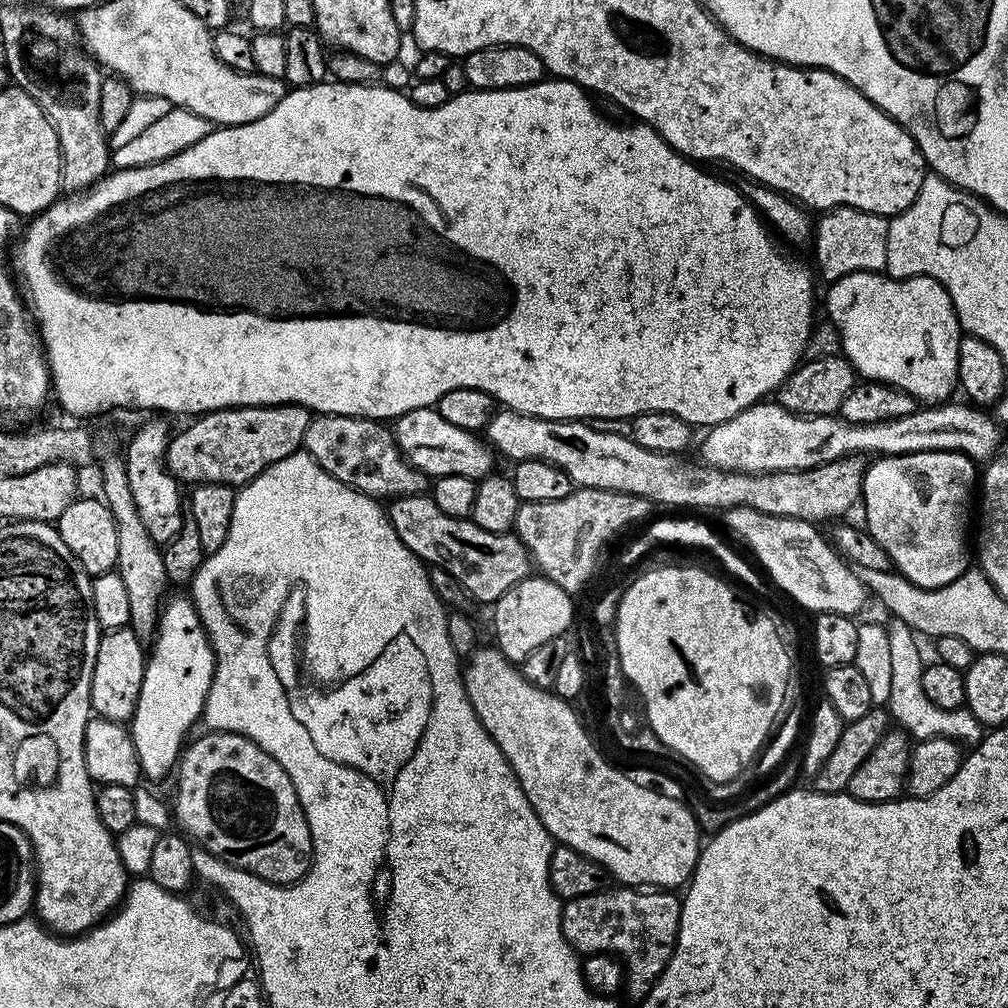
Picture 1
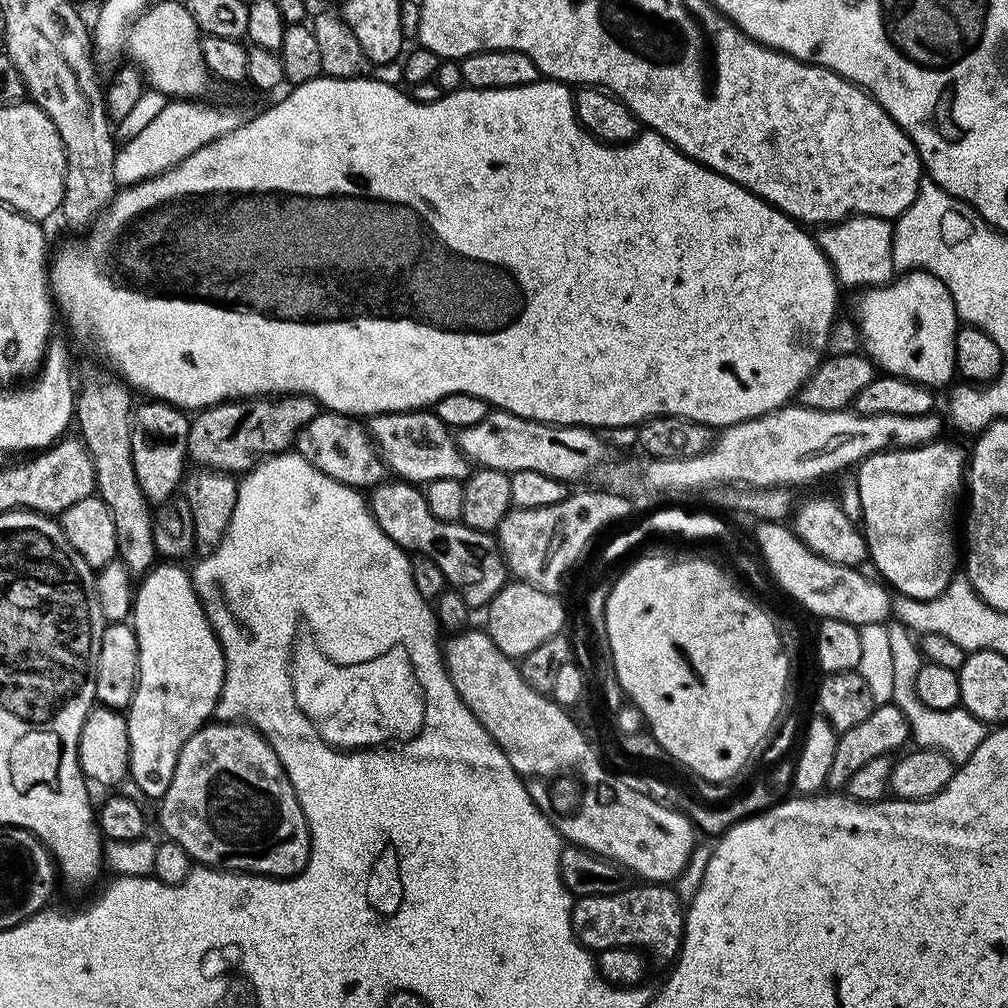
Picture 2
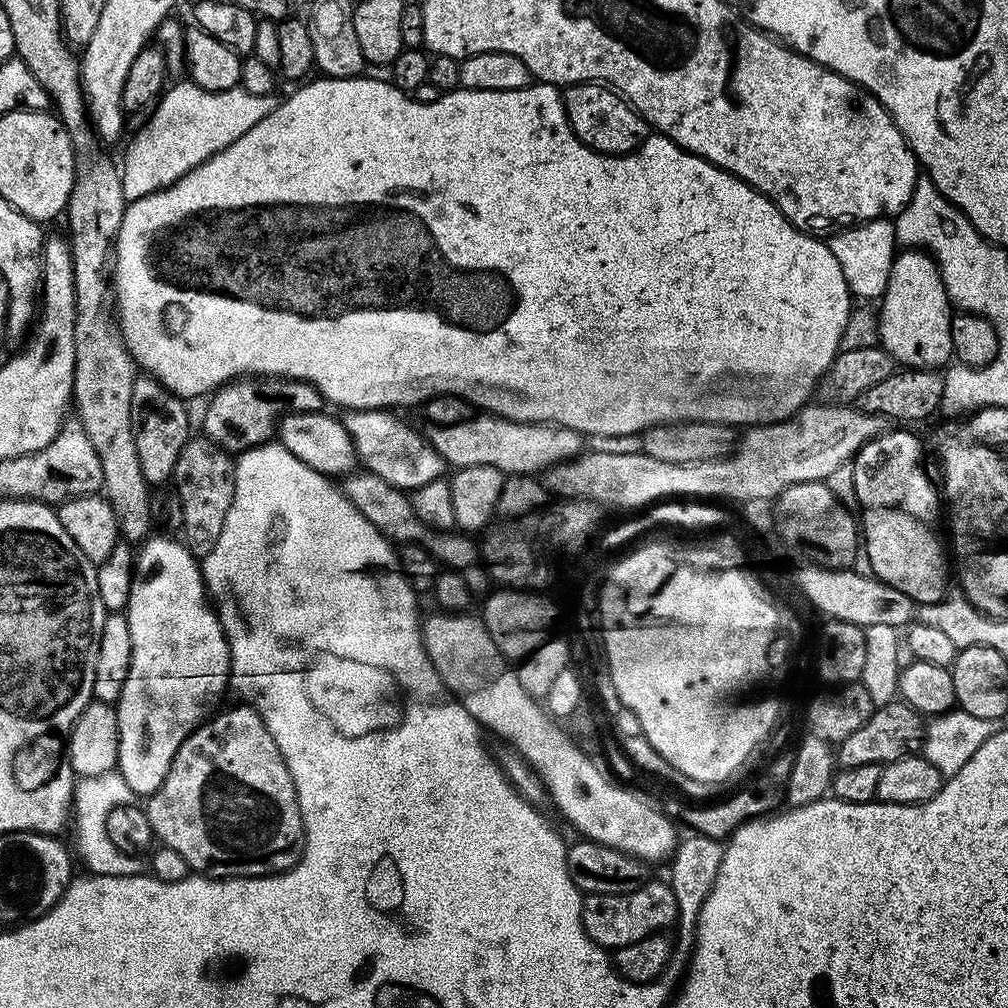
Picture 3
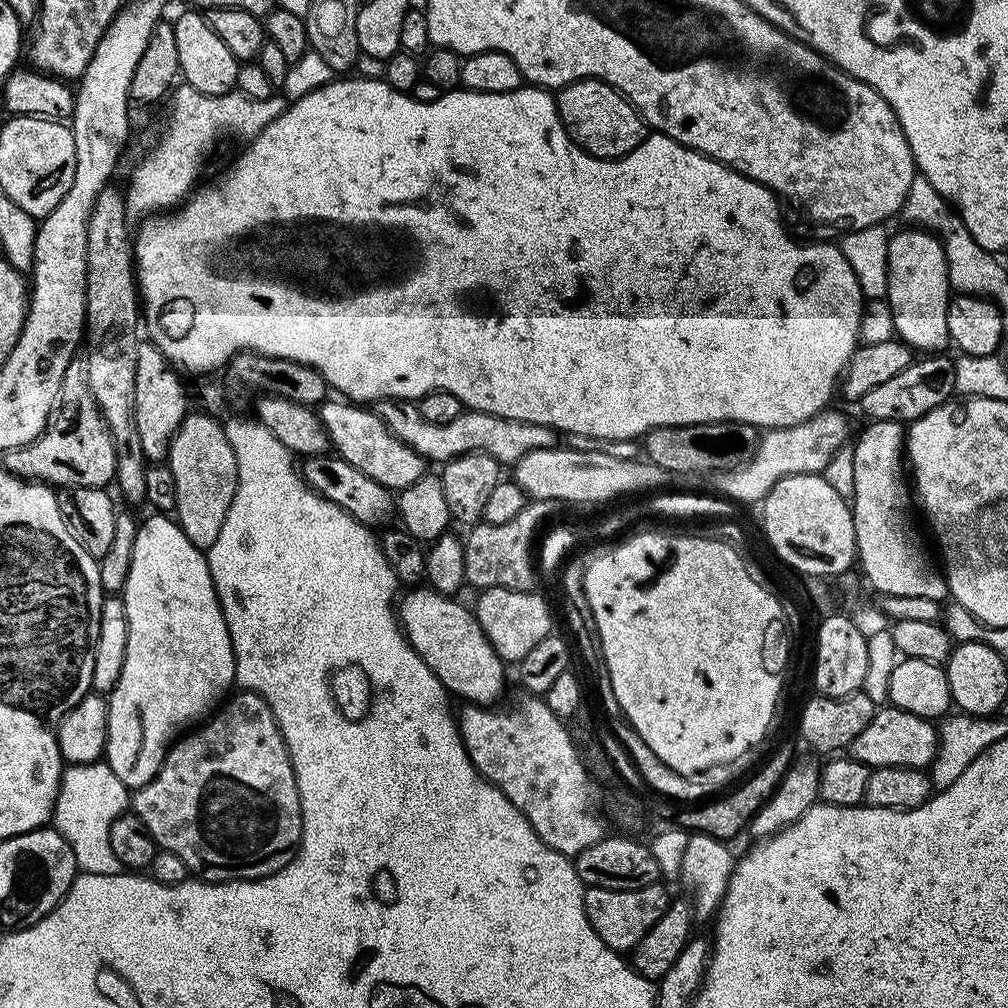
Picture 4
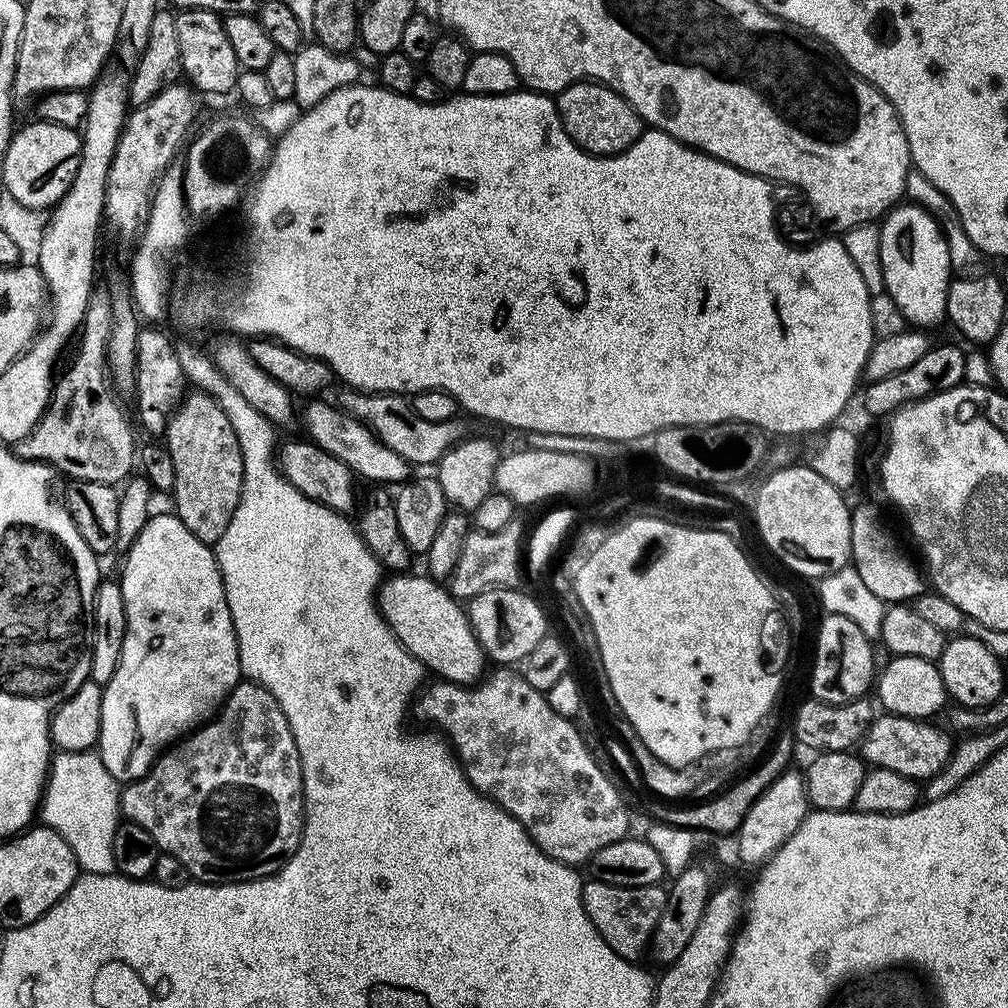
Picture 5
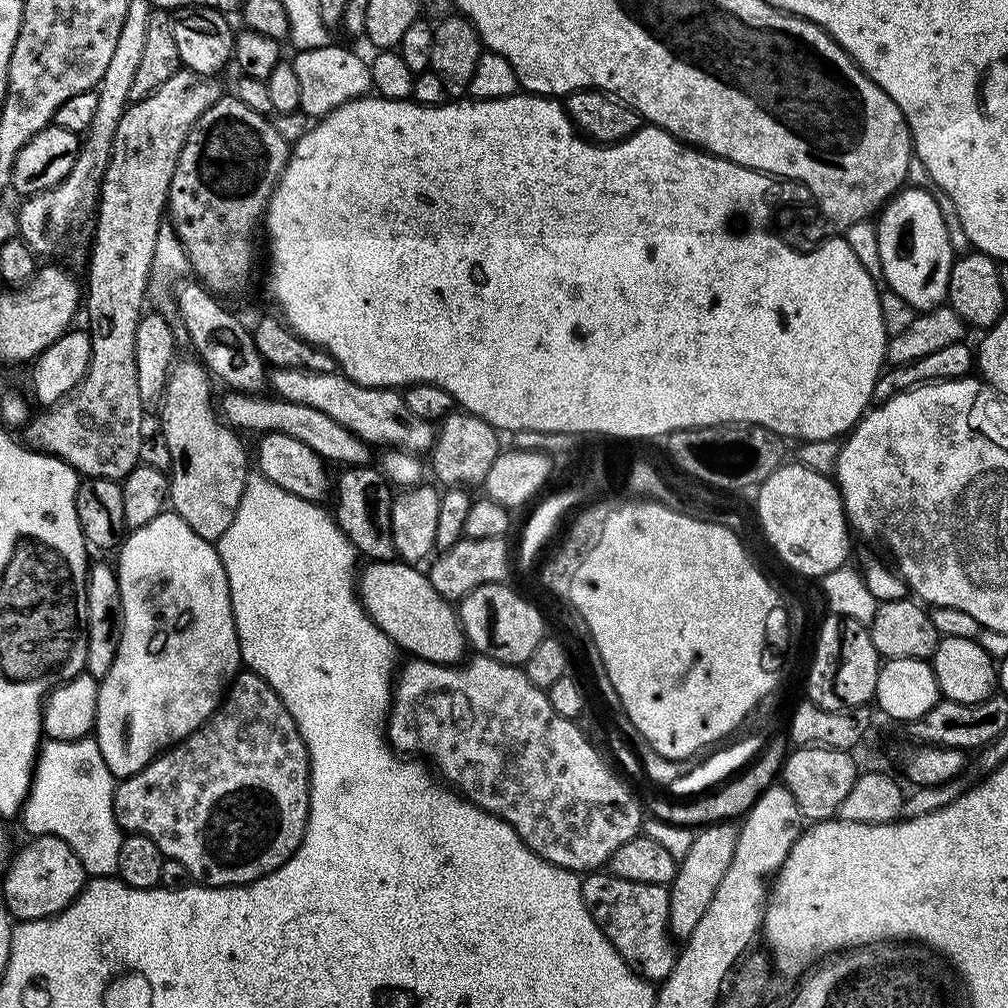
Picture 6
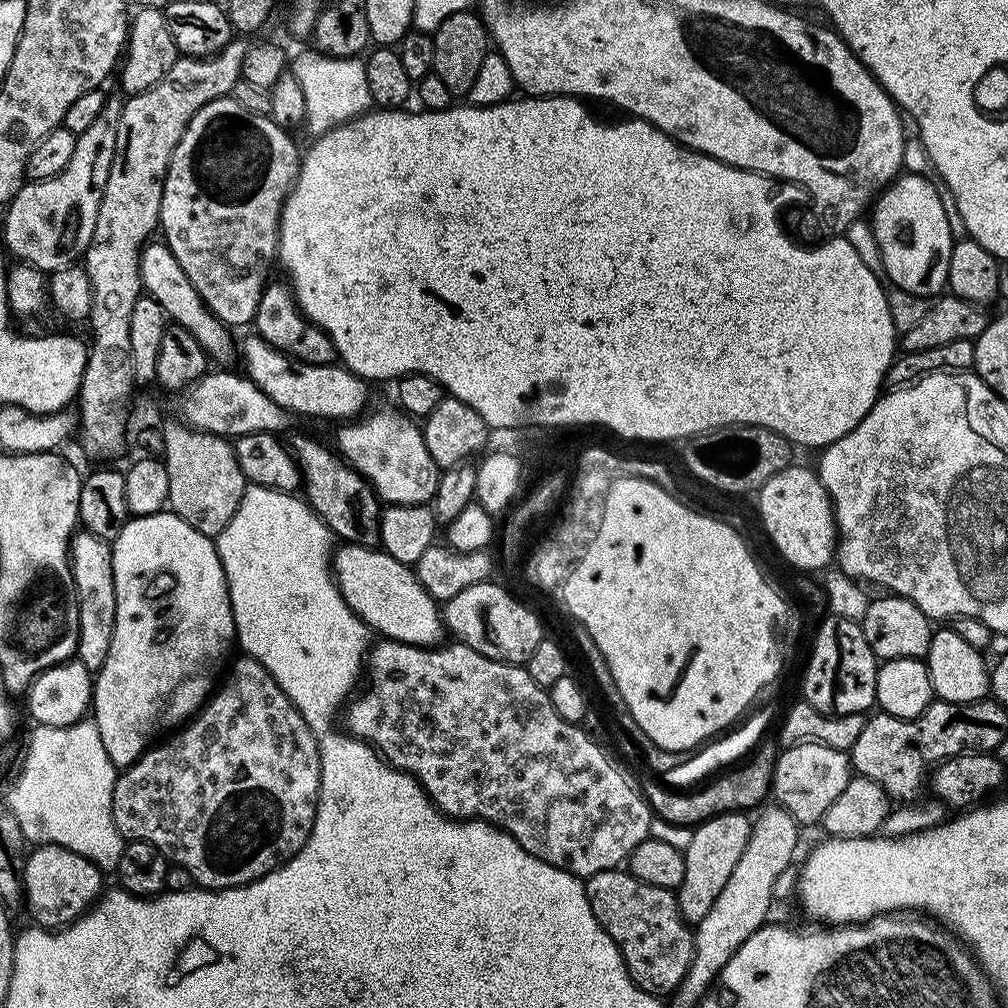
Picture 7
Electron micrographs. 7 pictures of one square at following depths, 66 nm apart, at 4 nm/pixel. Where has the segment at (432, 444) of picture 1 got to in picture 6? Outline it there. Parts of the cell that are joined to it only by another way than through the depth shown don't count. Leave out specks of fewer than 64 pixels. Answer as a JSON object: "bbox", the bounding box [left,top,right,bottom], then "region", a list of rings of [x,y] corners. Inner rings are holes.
{"bbox":[218,391,369,466],"region":[[[225,391],[225,396],[218,400],[218,412],[225,424],[231,428],[243,430],[245,433],[256,431],[281,432],[290,434],[290,438],[298,438],[298,442],[306,442],[310,450],[314,450],[325,462],[332,460],[339,466],[367,465],[369,463],[369,445],[360,440],[346,426],[338,426],[334,418],[322,414],[322,410],[314,410],[314,406],[302,406],[298,402],[290,402],[279,398],[267,400],[267,395],[250,392]]]}

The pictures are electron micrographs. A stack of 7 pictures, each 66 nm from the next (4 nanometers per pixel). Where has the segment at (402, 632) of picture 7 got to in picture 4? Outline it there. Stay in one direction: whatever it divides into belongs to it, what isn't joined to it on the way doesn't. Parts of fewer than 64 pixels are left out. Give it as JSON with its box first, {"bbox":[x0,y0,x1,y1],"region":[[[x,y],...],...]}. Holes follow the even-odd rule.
{"bbox":[398,586,505,706],"region":[[[416,586],[405,591],[398,604],[398,619],[400,627],[404,630],[404,637],[410,642],[410,646],[430,666],[430,670],[442,682],[442,686],[448,689],[453,697],[461,696],[464,702],[472,706],[492,706],[504,692],[504,668],[505,661],[494,650],[494,646],[486,638],[482,626],[478,622],[475,611],[464,604],[459,604],[459,599],[444,596],[427,586]]]}

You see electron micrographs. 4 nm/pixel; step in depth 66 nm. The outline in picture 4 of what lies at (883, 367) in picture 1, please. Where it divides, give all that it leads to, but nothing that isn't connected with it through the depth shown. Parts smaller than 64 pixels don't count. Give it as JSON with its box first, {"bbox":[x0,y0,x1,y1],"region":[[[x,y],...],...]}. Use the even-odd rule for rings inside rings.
{"bbox":[886,226,950,354],"region":[[[915,226],[905,229],[905,232],[893,231],[888,241],[886,299],[894,314],[896,336],[917,353],[940,354],[950,344],[946,330],[946,310],[950,299],[946,254],[932,233]]]}

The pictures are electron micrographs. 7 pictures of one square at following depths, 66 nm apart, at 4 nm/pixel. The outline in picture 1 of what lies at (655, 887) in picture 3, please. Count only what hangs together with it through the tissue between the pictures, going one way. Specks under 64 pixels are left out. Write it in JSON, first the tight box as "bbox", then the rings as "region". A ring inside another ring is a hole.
{"bbox":[560,886,681,1002],"region":[[[608,886],[602,892],[586,894],[582,898],[567,901],[560,909],[562,934],[566,942],[580,954],[607,952],[617,957],[624,966],[626,993],[633,1002],[644,1000],[656,980],[666,970],[674,954],[676,935],[680,925],[681,897],[672,890],[641,890],[636,886]]]}

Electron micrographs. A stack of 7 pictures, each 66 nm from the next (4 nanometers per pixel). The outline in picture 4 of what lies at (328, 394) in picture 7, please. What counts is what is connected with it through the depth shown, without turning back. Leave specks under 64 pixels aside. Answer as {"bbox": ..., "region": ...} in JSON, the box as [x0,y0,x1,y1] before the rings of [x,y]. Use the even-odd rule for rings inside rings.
{"bbox":[374,400,558,466],"region":[[[377,400],[374,411],[382,418],[390,434],[406,442],[406,446],[423,456],[425,461],[437,460],[437,465],[440,466],[471,452],[486,454],[501,466],[515,466],[523,456],[543,448],[555,448],[558,444],[557,433],[551,428],[521,420],[507,420],[488,412],[465,410],[458,414],[458,418],[446,422],[446,426],[438,426],[438,422],[422,418],[419,407],[411,400]]]}

